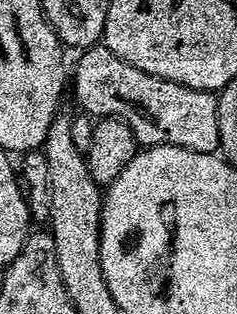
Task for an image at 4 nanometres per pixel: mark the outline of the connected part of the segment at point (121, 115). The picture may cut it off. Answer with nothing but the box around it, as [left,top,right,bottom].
[69,42,219,153]

